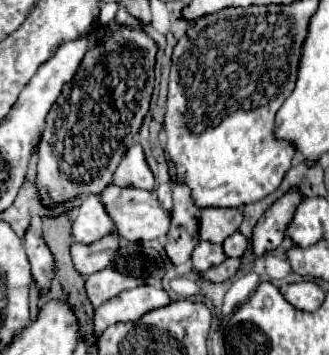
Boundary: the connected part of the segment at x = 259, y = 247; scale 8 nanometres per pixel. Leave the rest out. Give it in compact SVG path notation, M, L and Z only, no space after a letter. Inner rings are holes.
M288 191L284 197L280 197L256 223L252 229L252 253L256 257L268 255L282 243L286 235L286 227L292 221L292 211L296 209L296 203L300 203L302 195L298 191Z

